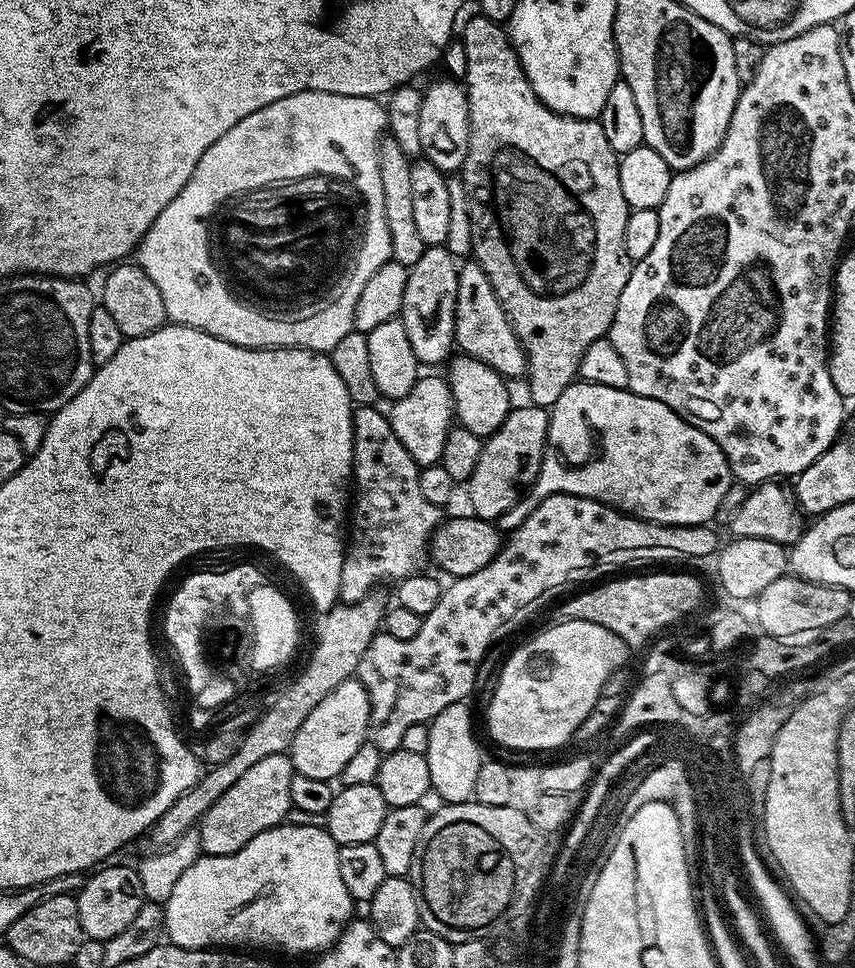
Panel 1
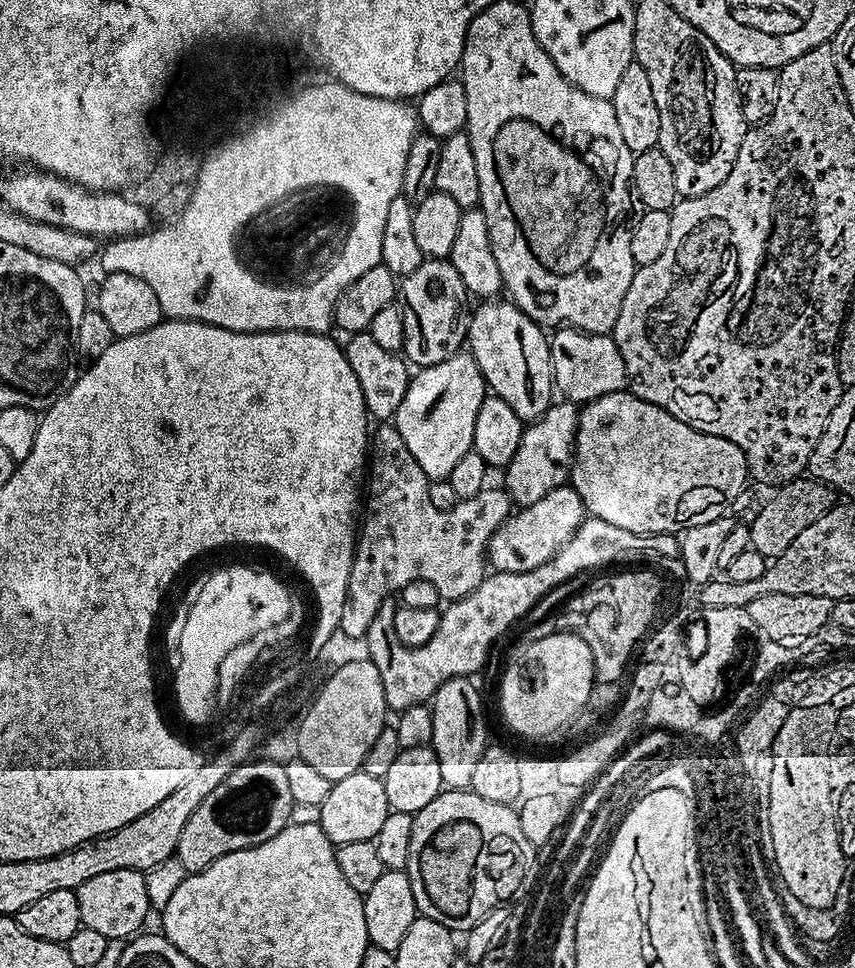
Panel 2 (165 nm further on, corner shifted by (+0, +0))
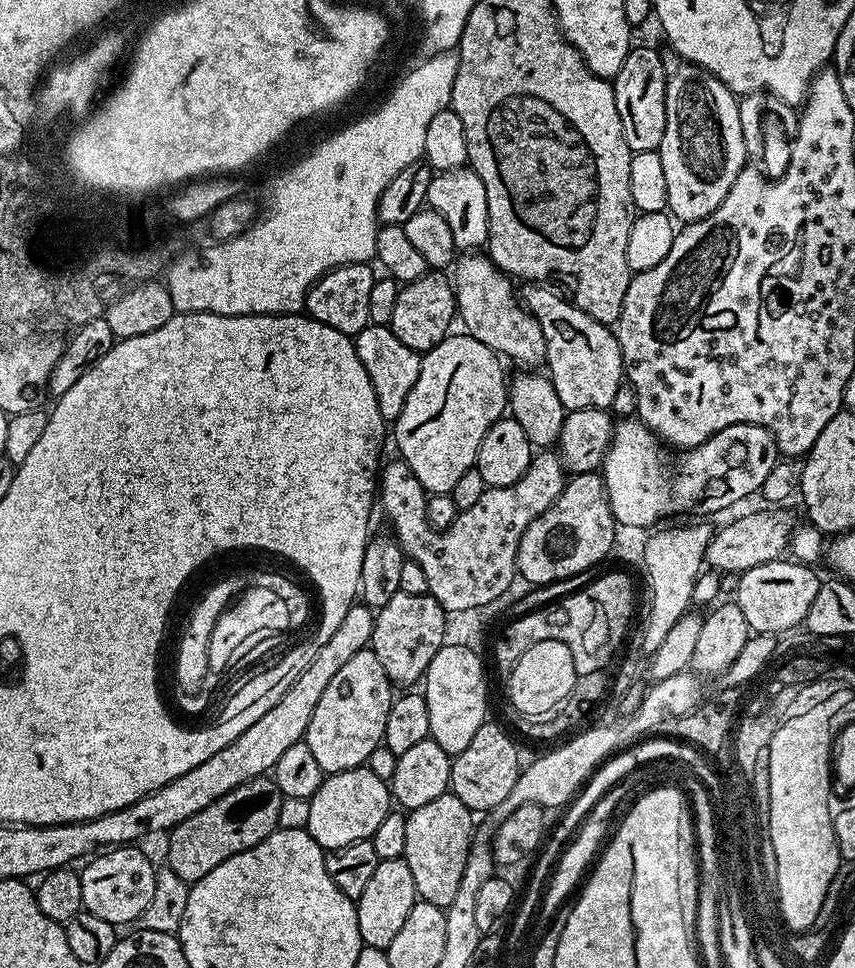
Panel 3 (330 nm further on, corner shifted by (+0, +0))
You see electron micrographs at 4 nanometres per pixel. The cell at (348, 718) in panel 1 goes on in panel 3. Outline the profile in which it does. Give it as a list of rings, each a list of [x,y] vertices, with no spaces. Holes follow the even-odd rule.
[[[370,650],[354,654],[354,658],[330,678],[330,686],[326,686],[318,706],[314,706],[314,718],[310,718],[306,739],[318,766],[331,774],[367,765],[373,750],[381,747],[386,714],[390,714],[393,699],[394,685],[386,670],[382,670],[382,662],[378,662]]]

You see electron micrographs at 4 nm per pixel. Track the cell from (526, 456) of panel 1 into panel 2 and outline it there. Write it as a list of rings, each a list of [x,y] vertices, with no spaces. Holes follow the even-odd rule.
[[[553,402],[537,420],[531,421],[525,427],[514,456],[502,472],[502,488],[513,505],[523,506],[538,502],[538,498],[543,498],[550,494],[550,490],[565,483],[574,458],[577,419],[577,405],[571,402]]]

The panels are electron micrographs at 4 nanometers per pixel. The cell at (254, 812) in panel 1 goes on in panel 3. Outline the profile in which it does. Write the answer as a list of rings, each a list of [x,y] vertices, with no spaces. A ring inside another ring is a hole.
[[[268,774],[242,782],[242,786],[234,786],[234,790],[230,790],[230,794],[222,794],[222,798],[210,802],[210,806],[206,806],[206,810],[198,810],[198,814],[186,818],[177,828],[171,829],[167,833],[167,868],[174,870],[174,873],[184,879],[189,886],[195,884],[197,880],[210,874],[210,870],[214,870],[214,866],[226,862],[226,858],[230,858],[234,854],[242,854],[246,850],[258,846],[269,834],[277,831],[278,810],[282,810],[283,801],[284,796],[273,782],[271,775]]]

